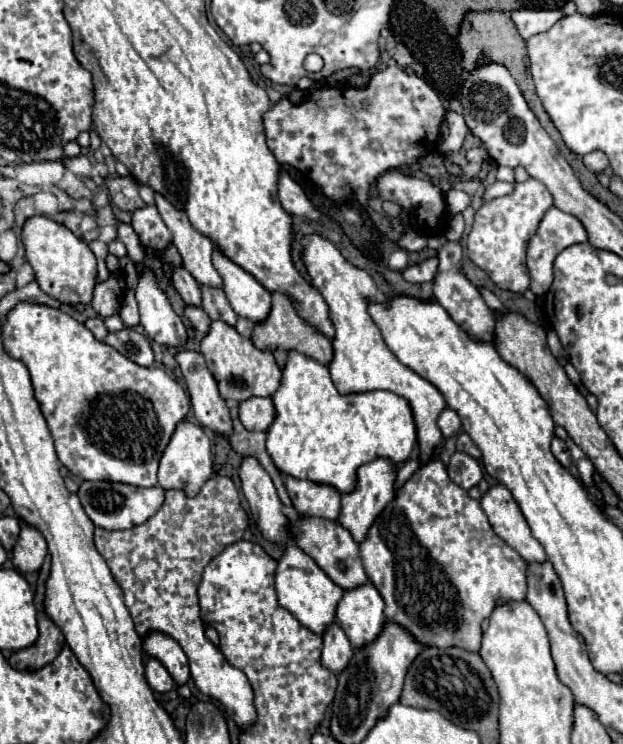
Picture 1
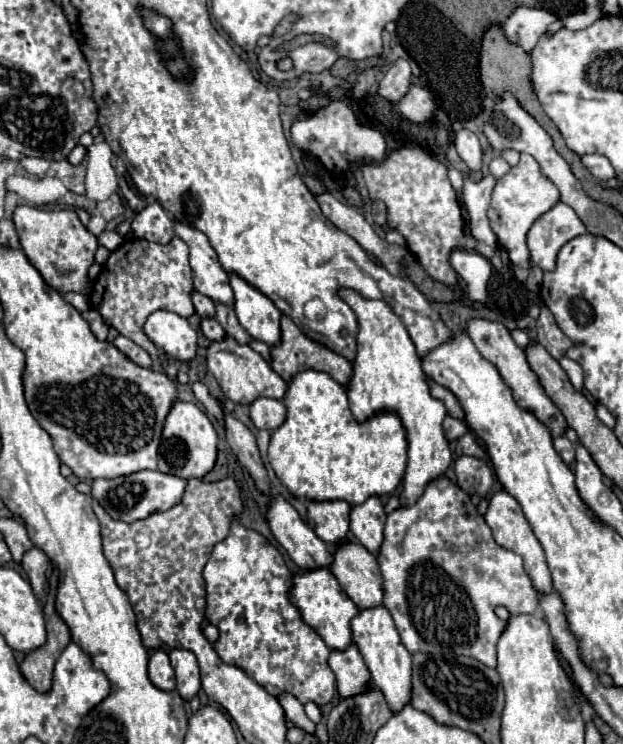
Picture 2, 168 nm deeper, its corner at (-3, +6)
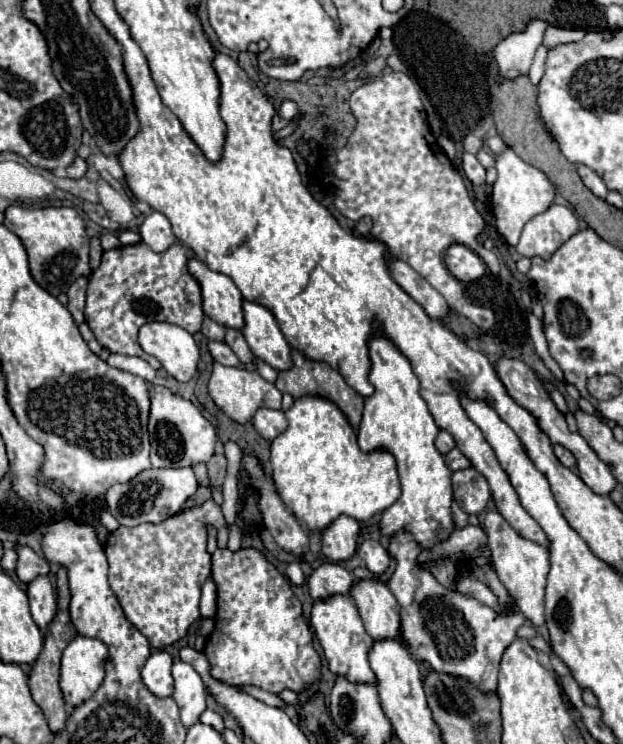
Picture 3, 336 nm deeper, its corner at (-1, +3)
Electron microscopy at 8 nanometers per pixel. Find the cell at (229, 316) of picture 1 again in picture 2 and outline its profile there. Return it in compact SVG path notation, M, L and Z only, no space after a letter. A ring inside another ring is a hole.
M217 304L217 316L215 318L223 326L223 330L227 332L227 336L231 336L239 344L249 344L251 336L241 328L241 324L239 324L239 320L235 316L235 310L231 306Z

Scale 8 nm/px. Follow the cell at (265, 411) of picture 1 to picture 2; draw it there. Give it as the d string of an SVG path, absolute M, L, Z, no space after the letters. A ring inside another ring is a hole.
M257 398L249 406L249 416L259 430L273 432L285 422L285 406L275 398Z

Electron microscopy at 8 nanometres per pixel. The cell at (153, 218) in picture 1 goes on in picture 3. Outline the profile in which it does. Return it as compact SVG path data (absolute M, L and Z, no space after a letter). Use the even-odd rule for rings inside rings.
M153 211L149 217L145 217L143 225L139 227L139 235L141 235L143 243L147 243L157 253L165 251L175 241L175 235L171 231L167 217L159 211Z

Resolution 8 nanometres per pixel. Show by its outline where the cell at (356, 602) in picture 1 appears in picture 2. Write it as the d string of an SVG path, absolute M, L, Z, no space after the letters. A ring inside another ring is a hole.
M385 606L361 610L353 618L351 628L353 628L353 644L359 648L365 664L369 666L373 684L383 692L389 710L397 714L399 710L403 710L403 706L411 702L411 654L403 646L395 630L395 624L391 622L391 614L387 614Z

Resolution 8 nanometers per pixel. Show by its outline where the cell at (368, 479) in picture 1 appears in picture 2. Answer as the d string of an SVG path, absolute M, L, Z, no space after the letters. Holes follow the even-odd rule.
M373 496L367 502L353 506L351 510L351 532L359 540L361 546L365 546L371 554L379 554L379 546L383 542L383 502L381 498Z

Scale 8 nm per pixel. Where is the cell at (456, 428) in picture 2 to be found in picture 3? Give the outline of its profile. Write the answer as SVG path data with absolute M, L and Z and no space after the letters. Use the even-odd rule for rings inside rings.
M439 431L437 439L435 439L435 447L441 451L441 453L449 453L449 449L455 447L455 439L449 431Z

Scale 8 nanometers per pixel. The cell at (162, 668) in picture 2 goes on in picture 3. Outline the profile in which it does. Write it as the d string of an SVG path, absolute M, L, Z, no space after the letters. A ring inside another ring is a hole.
M153 651L147 659L141 677L147 689L155 697L169 697L173 693L173 677L171 677L171 655L167 651Z

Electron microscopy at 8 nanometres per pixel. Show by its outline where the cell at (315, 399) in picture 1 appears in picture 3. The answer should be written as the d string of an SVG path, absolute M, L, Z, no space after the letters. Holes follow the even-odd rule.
M303 395L285 411L289 427L271 441L271 471L279 497L311 531L323 531L341 513L367 521L401 495L397 461L385 449L363 453L345 413L327 397Z

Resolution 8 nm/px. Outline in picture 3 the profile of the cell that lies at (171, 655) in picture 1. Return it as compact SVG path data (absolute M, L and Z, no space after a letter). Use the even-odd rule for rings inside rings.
M177 661L173 665L173 679L175 679L175 693L173 699L179 705L181 721L185 727L199 721L199 715L205 711L205 699L207 691L199 677L199 673L193 669L193 665Z

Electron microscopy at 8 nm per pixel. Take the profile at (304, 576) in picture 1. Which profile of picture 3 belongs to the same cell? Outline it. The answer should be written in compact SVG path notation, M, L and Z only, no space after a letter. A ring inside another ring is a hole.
M329 595L327 599L317 599L311 607L311 625L325 651L331 673L347 677L353 683L375 683L375 675L367 661L367 651L373 639L367 635L357 607L349 595Z

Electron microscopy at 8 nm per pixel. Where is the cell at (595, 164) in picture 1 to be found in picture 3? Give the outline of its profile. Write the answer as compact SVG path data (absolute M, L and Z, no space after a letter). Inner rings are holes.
M579 165L577 171L579 171L583 183L585 183L585 185L587 185L587 187L597 195L597 197L605 199L605 195L607 195L607 185L605 185L605 181L603 181L603 179L593 171L593 169L589 169L587 165Z

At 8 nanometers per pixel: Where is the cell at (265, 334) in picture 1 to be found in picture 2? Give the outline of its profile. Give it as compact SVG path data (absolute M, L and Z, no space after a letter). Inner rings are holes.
M283 316L283 318L281 318L281 344L275 346L275 348L271 348L271 356L273 356L271 368L273 368L285 382L289 382L295 374L299 374L299 372L303 372L303 370L323 370L323 372L327 372L331 378L335 378L335 382L339 382L343 388L347 388L347 378L351 378L351 364L349 364L343 356L339 356L339 354L327 350L325 346L317 344L315 340L307 338L307 336L299 330L299 326L297 326L289 316Z

